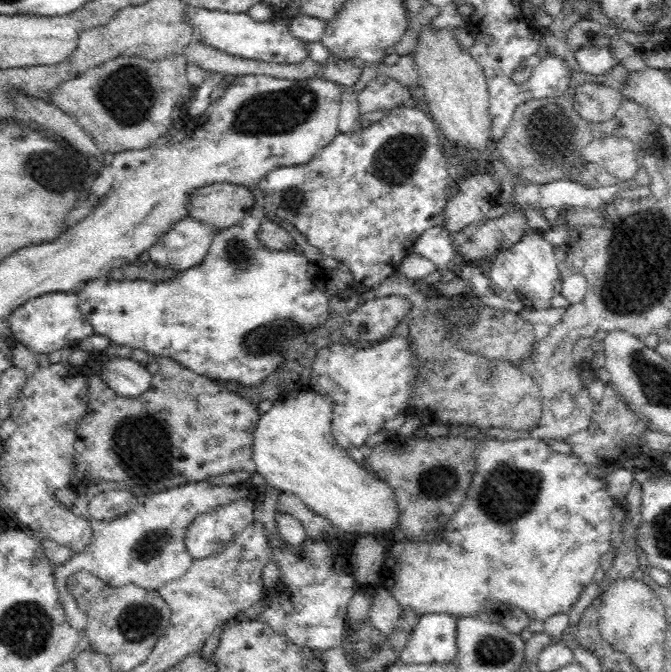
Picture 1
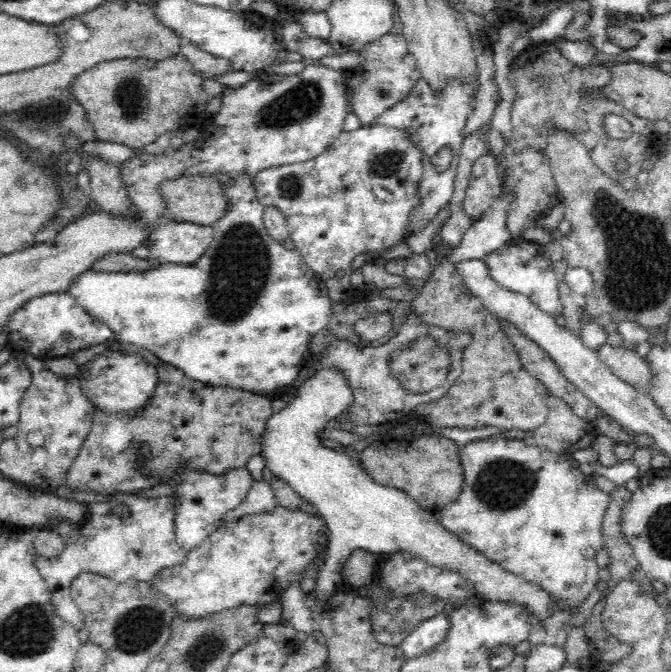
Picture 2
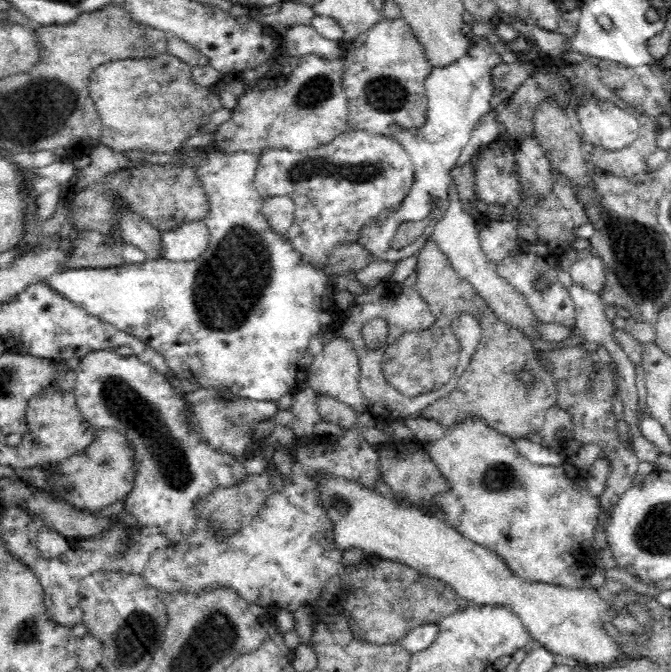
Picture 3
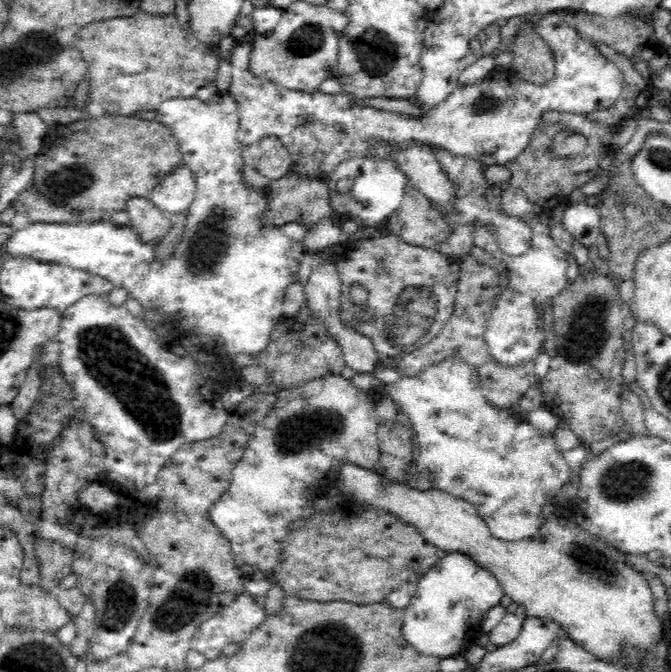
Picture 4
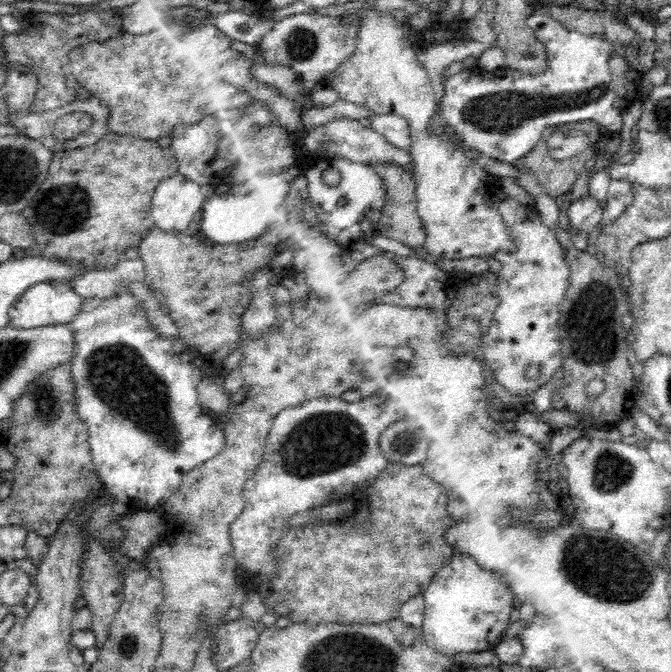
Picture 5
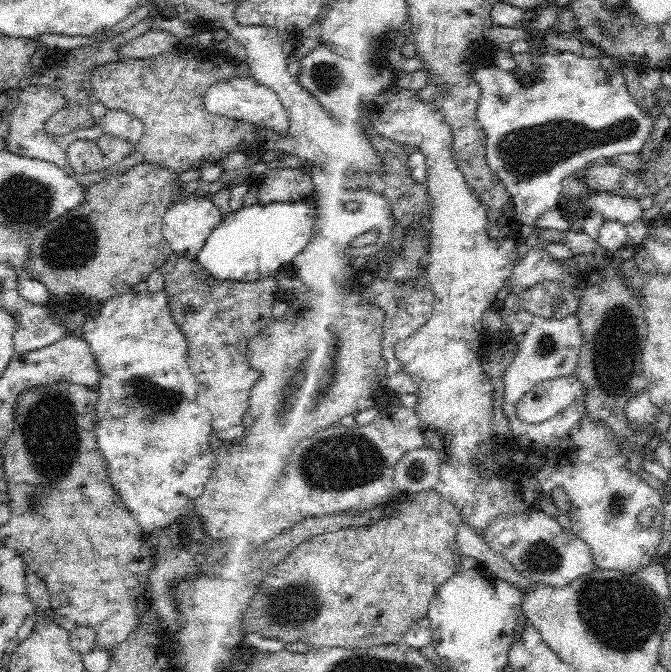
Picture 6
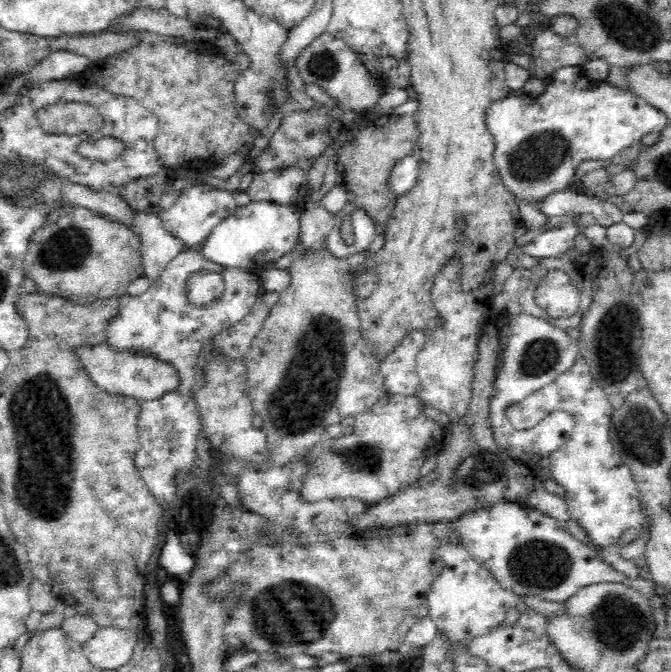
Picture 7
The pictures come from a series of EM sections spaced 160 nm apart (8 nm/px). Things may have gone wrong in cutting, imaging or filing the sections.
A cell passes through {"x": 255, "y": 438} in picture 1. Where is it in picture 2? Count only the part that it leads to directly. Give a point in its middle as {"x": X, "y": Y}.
{"x": 359, "y": 514}

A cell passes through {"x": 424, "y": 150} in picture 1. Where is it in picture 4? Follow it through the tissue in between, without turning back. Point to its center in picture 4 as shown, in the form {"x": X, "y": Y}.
{"x": 491, "y": 122}

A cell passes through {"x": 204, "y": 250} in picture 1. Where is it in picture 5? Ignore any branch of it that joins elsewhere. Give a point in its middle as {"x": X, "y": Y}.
{"x": 175, "y": 200}

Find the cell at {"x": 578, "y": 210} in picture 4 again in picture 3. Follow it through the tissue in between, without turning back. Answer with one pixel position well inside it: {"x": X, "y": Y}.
{"x": 589, "y": 274}

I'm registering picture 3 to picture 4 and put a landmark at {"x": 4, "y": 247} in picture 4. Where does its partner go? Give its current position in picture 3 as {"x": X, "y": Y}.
{"x": 20, "y": 292}

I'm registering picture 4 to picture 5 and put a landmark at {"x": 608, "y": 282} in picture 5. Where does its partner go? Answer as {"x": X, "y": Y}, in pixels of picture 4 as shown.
{"x": 609, "y": 281}

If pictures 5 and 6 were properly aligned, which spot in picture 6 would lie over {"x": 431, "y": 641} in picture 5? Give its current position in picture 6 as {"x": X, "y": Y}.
{"x": 435, "y": 667}

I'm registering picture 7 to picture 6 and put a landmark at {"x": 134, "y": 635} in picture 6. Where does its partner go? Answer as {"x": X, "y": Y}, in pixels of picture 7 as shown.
{"x": 135, "y": 630}

